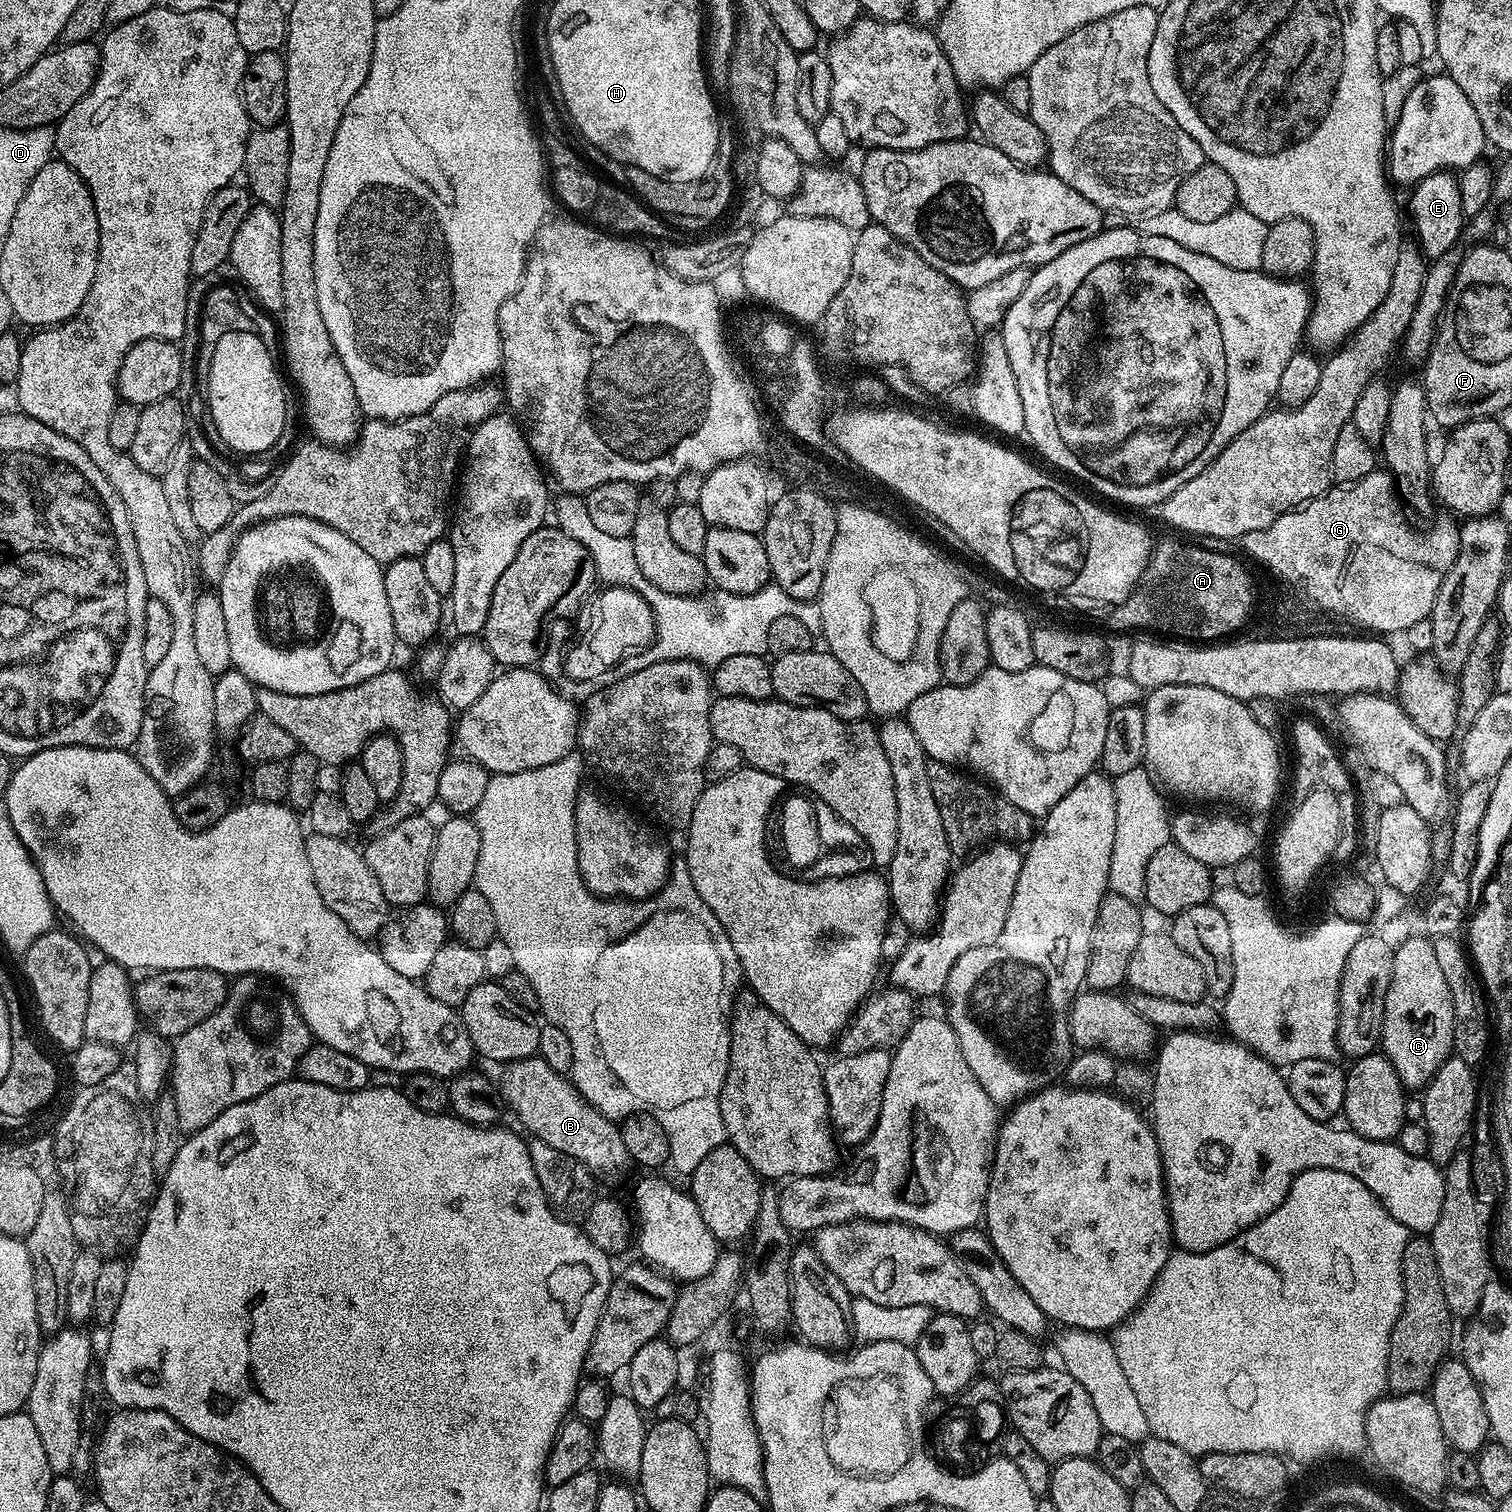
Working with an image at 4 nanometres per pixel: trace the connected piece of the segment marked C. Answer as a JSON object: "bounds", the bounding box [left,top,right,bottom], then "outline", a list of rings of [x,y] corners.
{"bounds":[1379,935,1454,1090],"outline":[[[1427,935],[1412,936],[1399,945],[1395,945],[1392,957],[1394,970],[1390,978],[1390,990],[1386,990],[1384,1003],[1384,1025],[1380,1035],[1379,1047],[1387,1056],[1398,1078],[1405,1089],[1423,1090],[1434,1078],[1438,1066],[1453,1055],[1452,1039],[1454,1038],[1454,1002],[1450,998],[1450,986],[1446,986],[1446,978],[1438,966],[1438,958],[1434,955],[1434,943]]]}

